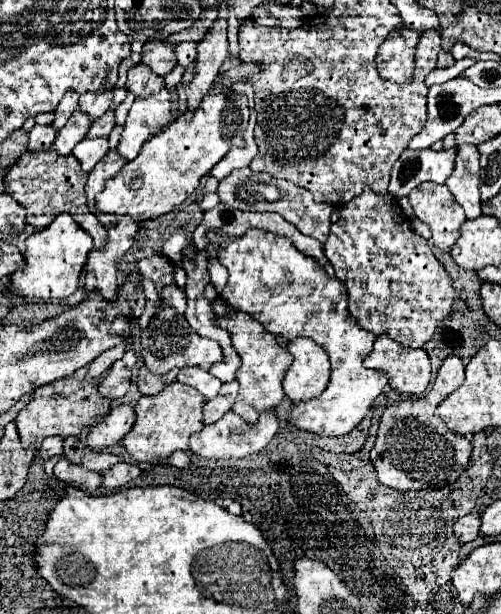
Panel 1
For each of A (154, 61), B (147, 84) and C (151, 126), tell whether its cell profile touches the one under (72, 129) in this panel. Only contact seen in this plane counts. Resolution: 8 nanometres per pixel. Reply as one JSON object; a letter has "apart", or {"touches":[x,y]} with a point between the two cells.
{"A":"apart","B":"apart","C":"apart"}

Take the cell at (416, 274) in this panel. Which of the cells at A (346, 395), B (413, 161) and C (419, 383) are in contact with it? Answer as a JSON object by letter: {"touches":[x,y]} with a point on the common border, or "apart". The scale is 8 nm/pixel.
{"A":{"touches":[348,308]},"B":{"touches":[392,195]},"C":{"touches":[399,343]}}

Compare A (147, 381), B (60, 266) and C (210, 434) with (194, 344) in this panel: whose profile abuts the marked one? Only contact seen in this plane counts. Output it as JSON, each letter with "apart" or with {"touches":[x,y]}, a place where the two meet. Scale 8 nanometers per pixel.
{"A":{"touches":[157,373]},"B":"apart","C":"apart"}

